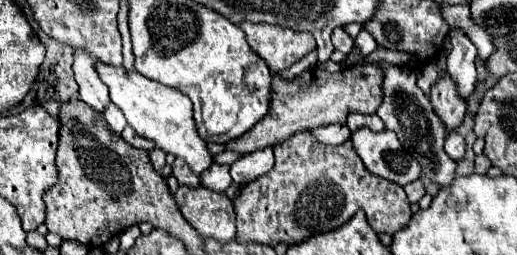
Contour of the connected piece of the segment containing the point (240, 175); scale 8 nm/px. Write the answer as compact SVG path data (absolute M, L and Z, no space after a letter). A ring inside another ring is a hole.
M268 147L268 149L248 153L242 159L238 159L232 165L230 175L238 185L244 185L244 183L254 181L260 175L266 175L272 167L274 167L274 153L272 153L272 147Z

